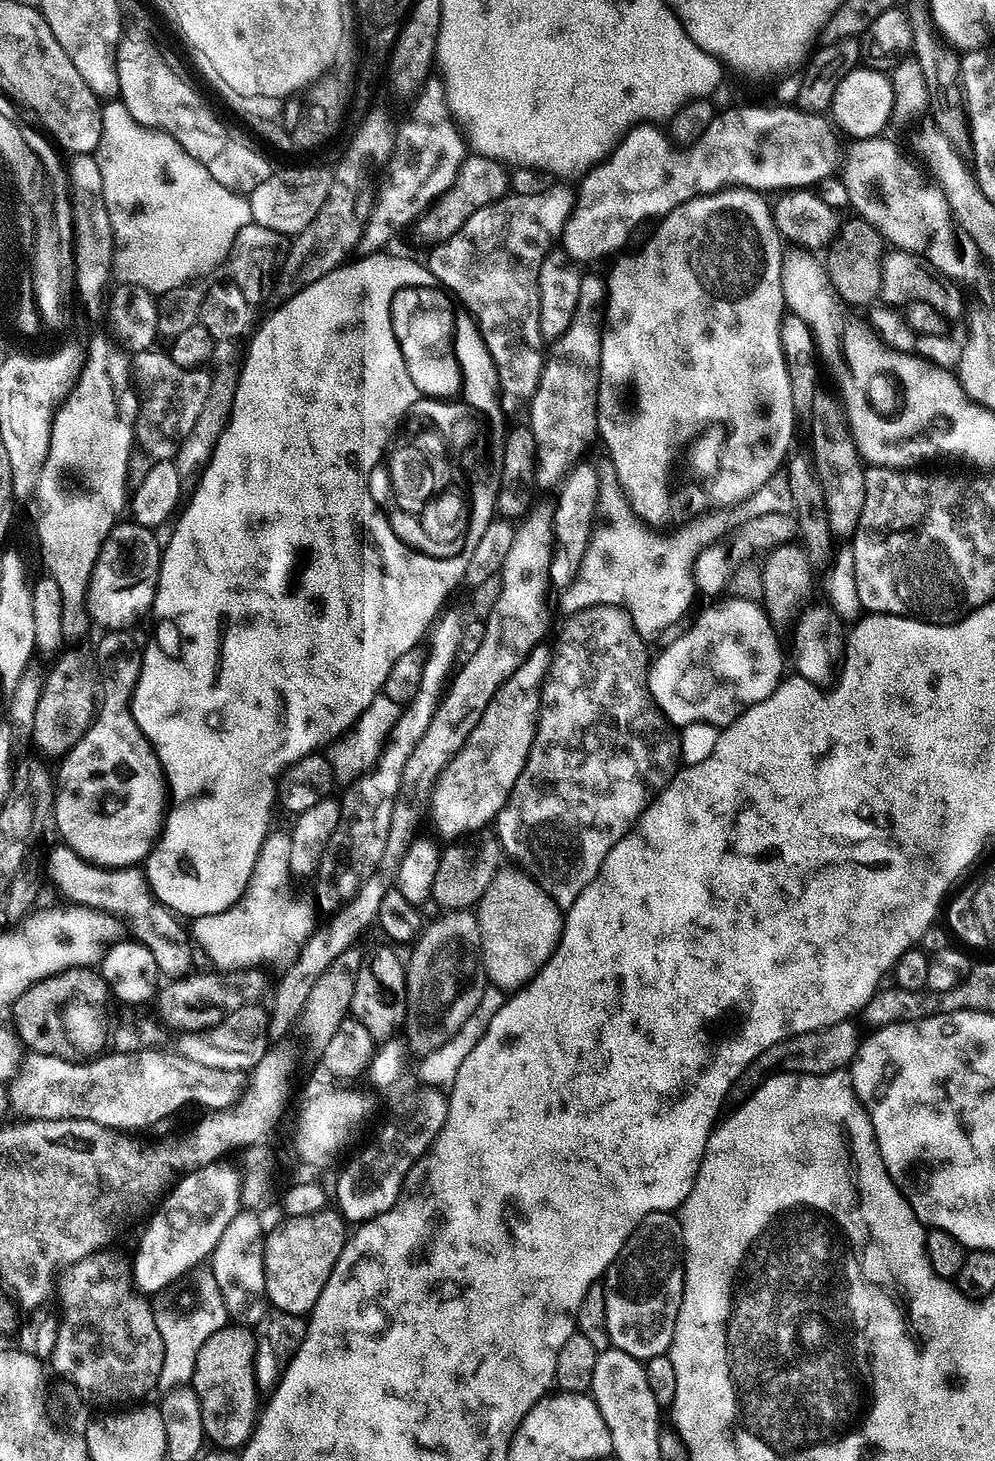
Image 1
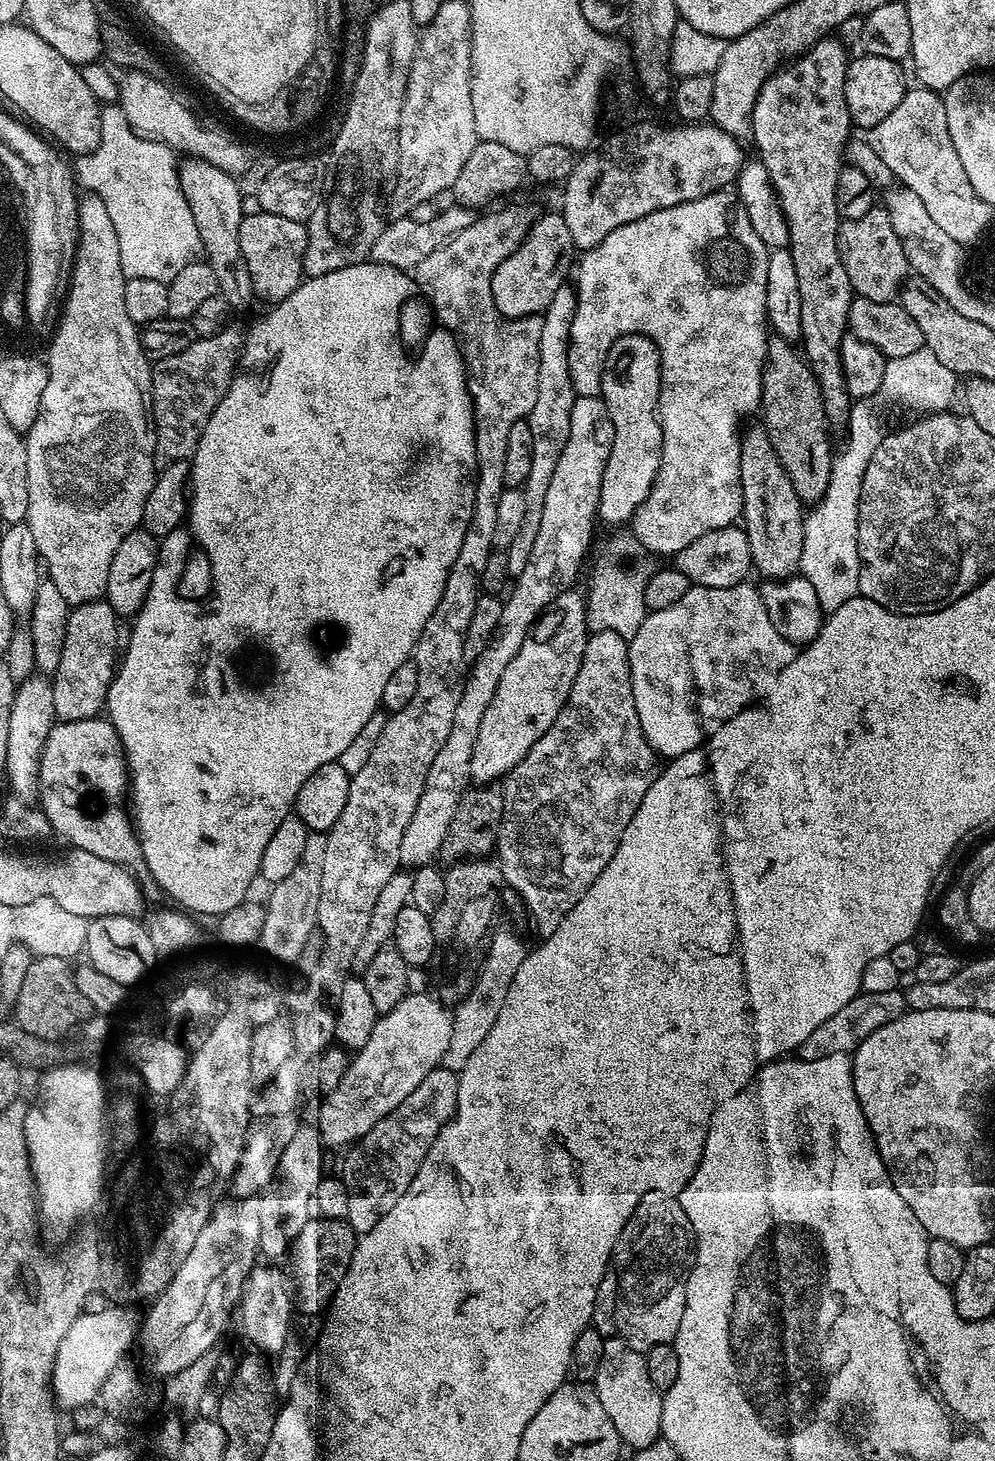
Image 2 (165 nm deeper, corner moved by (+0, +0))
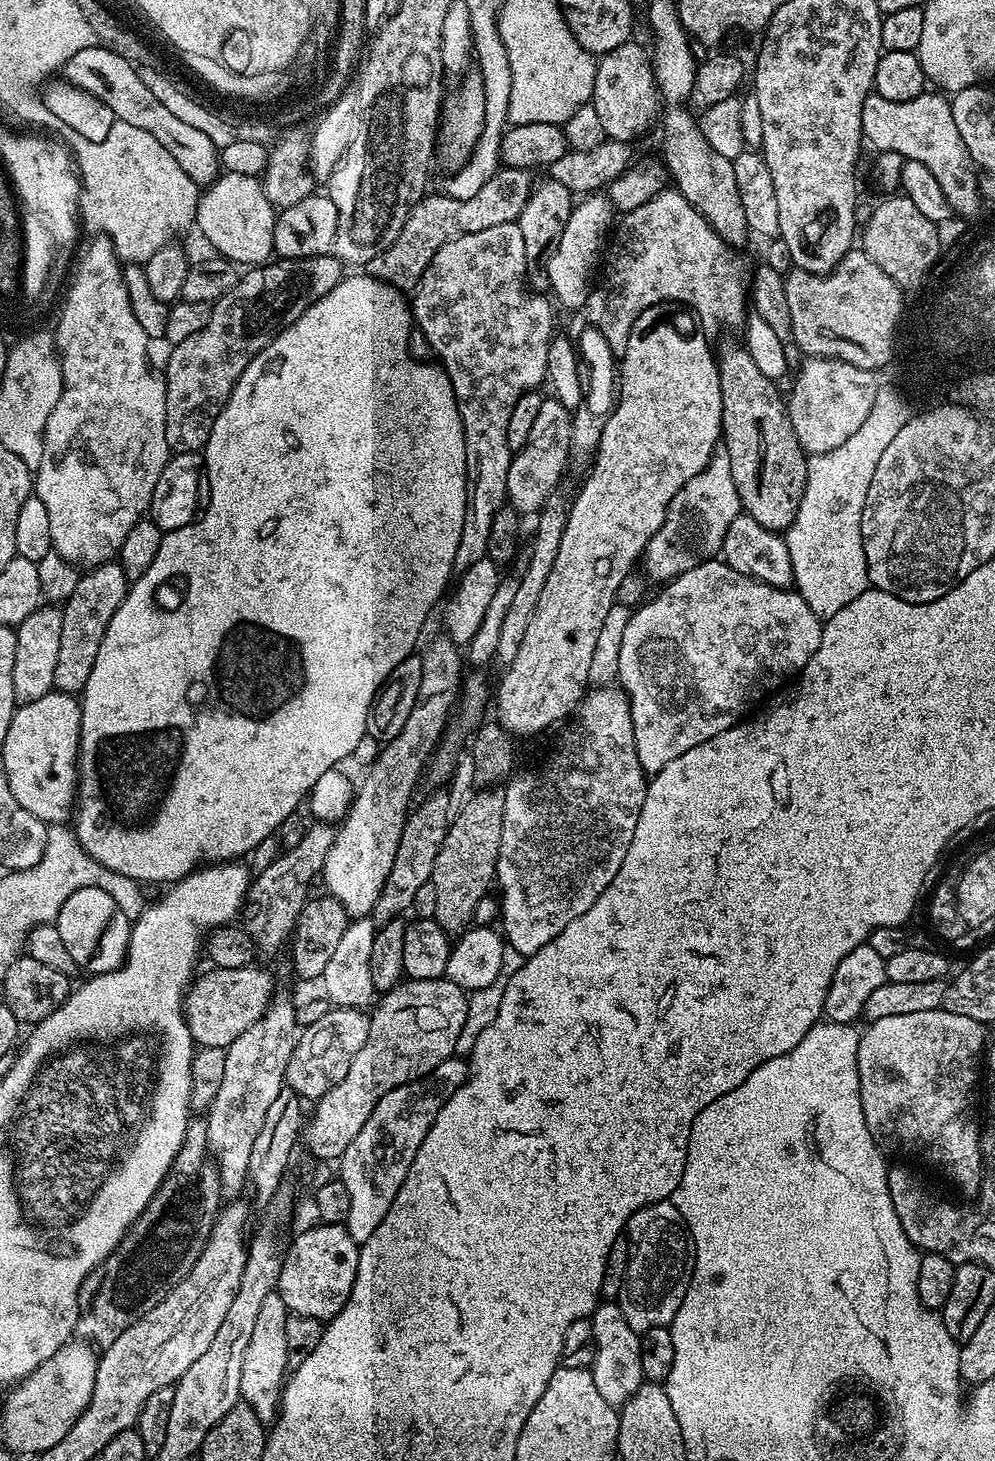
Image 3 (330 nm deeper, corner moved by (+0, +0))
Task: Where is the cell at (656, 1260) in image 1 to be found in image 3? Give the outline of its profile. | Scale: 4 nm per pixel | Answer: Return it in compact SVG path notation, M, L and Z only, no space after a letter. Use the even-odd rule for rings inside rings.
M668 1200L648 1204L629 1218L626 1225L628 1265L624 1271L618 1303L630 1330L642 1333L671 1325L692 1281L696 1247L687 1222Z

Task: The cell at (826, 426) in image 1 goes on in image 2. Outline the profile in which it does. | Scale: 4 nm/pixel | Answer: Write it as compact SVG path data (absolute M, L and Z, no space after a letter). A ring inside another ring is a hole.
M836 39L820 40L813 48L800 53L787 66L781 67L764 83L752 111L751 134L751 139L756 140L756 146L760 149L758 159L769 171L771 183L787 220L787 243L794 254L794 264L798 266L802 290L802 348L805 359L819 380L827 420L834 428L843 427L847 423L852 405L852 397L846 389L840 346L848 332L849 312L854 299L854 289L844 265L840 245L842 204L839 199L836 201L836 187L840 184L840 163L844 158L846 160L848 135L854 131L852 111L846 98L850 55L844 49L843 42Z

